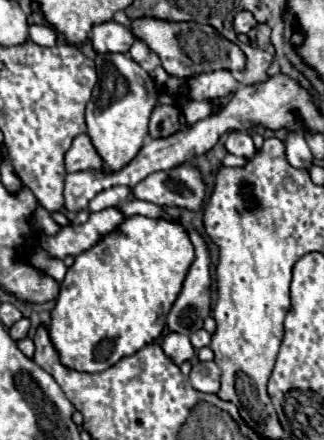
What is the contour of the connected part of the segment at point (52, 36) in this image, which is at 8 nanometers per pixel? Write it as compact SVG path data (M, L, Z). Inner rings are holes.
M29 26L29 38L39 44L39 46L55 46L57 44L57 34L49 26Z

